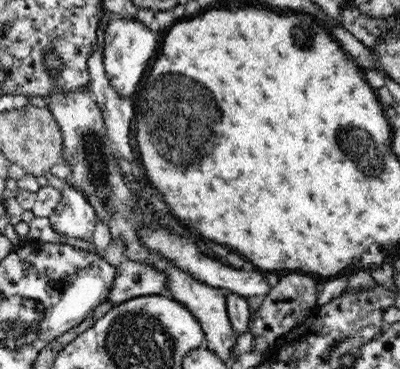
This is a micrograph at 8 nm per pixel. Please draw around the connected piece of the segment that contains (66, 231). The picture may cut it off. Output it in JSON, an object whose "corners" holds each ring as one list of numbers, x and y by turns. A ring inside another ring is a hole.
{"corners":[[67,182,50,222,51,227,63,237,91,242,98,217,87,195]]}

